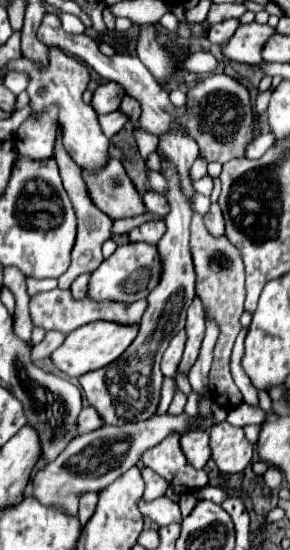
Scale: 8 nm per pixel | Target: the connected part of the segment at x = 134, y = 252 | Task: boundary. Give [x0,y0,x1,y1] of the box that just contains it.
[88,243,162,303]

